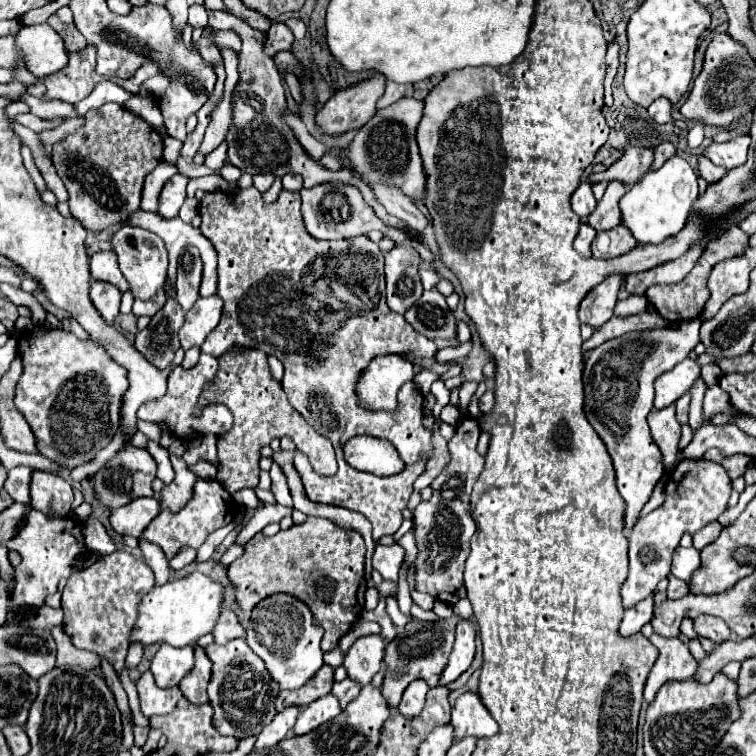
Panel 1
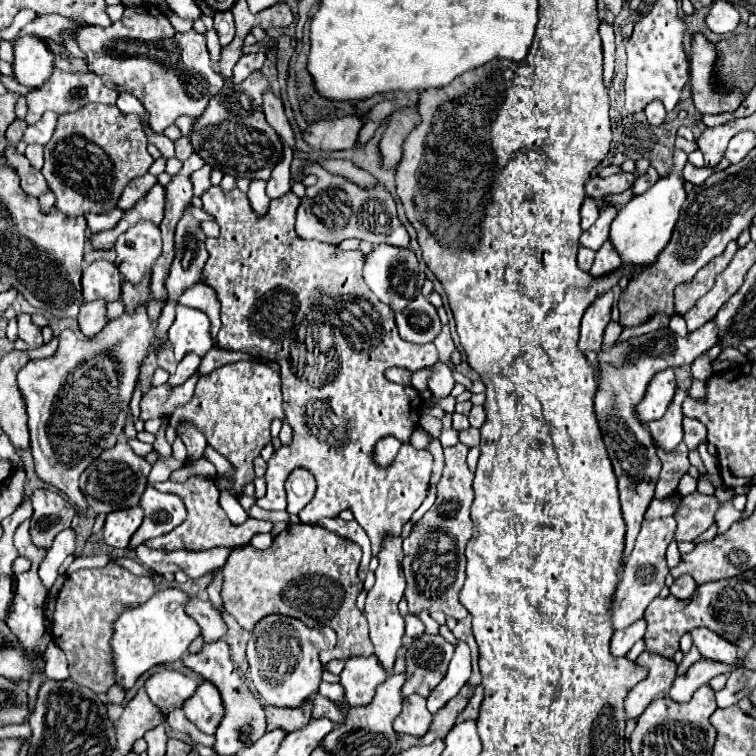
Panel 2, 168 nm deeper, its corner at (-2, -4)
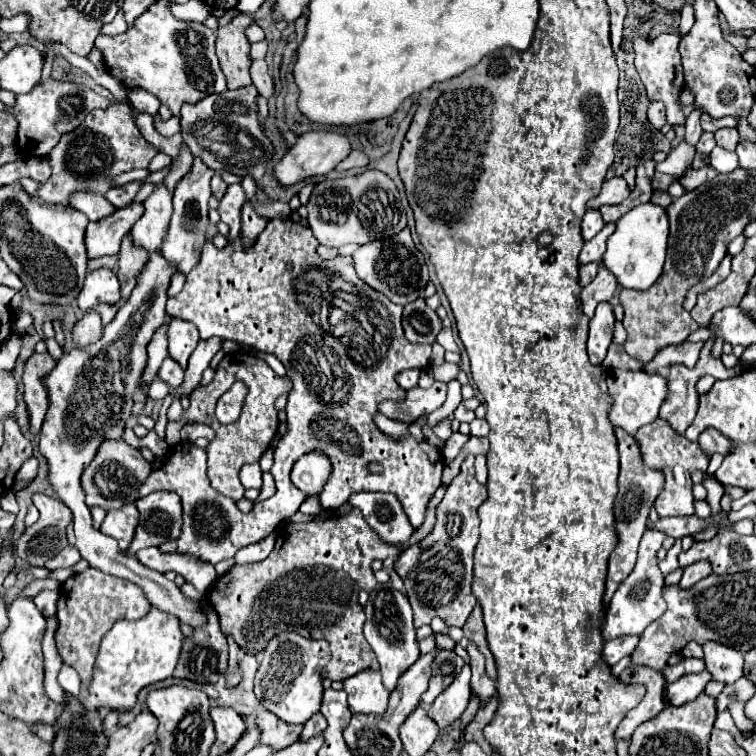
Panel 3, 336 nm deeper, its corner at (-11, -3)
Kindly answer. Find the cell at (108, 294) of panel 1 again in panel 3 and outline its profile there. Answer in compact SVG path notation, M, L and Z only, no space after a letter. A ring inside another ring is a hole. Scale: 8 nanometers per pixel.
M88 311L82 315L82 319L74 325L74 341L78 347L96 343L102 337L102 317L96 311Z

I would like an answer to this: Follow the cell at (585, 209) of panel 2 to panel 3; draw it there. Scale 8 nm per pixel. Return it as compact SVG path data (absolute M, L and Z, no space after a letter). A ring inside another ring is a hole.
M588 209L586 215L584 215L584 221L582 221L582 237L588 241L588 239L592 239L602 227L604 227L604 219L602 219L600 211L598 211L598 209Z

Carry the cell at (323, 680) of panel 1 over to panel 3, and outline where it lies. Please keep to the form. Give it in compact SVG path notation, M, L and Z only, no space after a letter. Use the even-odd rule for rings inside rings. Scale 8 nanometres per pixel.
M264 709L258 711L256 725L262 729L260 743L266 743L266 745L274 747L276 751L292 745L294 741L298 741L300 731L304 727L304 725L284 723L282 719L276 719L276 715L272 715L270 711L264 711Z

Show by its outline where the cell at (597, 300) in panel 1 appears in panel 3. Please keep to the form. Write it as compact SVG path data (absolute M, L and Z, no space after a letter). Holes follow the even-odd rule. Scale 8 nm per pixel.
M600 303L596 307L596 315L590 319L590 335L588 335L588 355L592 365L600 365L606 357L606 351L612 343L614 329L614 313L610 303Z

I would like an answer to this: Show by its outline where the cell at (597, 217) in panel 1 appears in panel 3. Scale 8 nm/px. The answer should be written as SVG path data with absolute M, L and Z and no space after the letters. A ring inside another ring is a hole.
M606 223L604 229L592 241L586 241L580 253L580 263L590 263L590 261L598 263L606 251L606 241L612 233L614 233L614 223Z

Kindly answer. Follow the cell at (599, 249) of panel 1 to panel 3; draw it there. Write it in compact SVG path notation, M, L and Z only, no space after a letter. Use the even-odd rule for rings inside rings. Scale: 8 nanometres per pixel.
M600 263L596 279L592 279L592 283L582 289L582 295L580 295L582 297L582 311L588 317L594 317L596 305L602 301L610 301L616 287L618 287L616 277L608 269L604 269L604 263Z

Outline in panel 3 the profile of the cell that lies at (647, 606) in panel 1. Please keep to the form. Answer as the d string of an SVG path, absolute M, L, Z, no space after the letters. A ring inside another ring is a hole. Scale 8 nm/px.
M624 635L620 639L610 639L604 643L602 657L608 665L616 665L622 657L630 655L636 649L636 643L640 641L638 635Z

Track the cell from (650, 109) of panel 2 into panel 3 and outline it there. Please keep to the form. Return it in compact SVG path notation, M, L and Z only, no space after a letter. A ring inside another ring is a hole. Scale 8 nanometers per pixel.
M650 103L650 107L648 107L648 121L650 121L656 129L662 129L662 127L666 125L664 103Z

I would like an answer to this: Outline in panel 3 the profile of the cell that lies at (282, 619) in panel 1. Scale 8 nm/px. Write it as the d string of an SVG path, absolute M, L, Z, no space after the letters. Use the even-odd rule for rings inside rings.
M294 631L276 633L264 647L262 661L254 677L256 699L286 723L306 723L316 711L320 711L324 693L322 669L326 667L328 659L332 659L328 641L304 639Z

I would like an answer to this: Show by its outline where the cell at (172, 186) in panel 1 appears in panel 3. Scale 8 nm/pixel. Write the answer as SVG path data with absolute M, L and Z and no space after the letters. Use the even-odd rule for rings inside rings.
M134 203L130 207L118 209L114 215L90 223L86 229L86 249L88 257L118 255L120 243L128 235L132 223L144 215L144 203Z

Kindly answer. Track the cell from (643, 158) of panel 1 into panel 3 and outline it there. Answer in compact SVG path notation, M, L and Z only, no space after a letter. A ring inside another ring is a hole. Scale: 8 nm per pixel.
M612 177L604 181L602 191L588 201L588 209L600 209L602 205L618 205L628 197L628 193L628 183L622 177Z

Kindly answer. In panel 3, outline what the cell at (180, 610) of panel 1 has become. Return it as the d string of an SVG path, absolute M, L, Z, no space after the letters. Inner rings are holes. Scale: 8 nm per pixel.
M152 607L150 613L138 621L122 619L120 623L114 623L100 643L92 683L80 701L86 709L132 709L142 687L162 681L174 673L182 645L184 635L180 631L180 621L174 615L160 611L158 607Z

